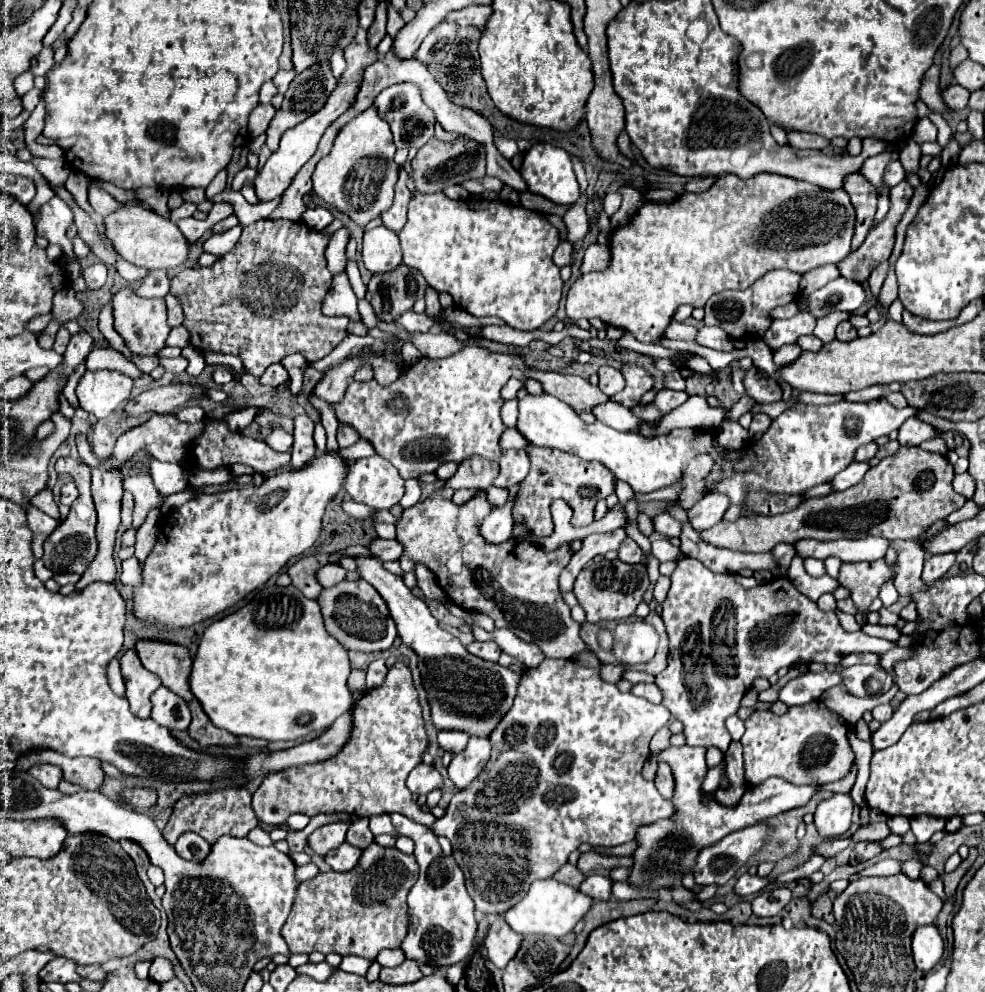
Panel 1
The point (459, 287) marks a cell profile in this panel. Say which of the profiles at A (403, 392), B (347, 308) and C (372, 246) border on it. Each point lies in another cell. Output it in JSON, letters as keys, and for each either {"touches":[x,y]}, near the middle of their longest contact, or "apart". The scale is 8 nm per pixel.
{"A":"apart","B":"apart","C":{"touches":[400,248]}}

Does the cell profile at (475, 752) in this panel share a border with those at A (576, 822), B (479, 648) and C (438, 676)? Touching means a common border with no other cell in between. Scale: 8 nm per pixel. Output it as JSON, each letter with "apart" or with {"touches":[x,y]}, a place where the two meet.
{"A":{"touches":[482,767]},"B":"apart","C":{"touches":[479,736]}}

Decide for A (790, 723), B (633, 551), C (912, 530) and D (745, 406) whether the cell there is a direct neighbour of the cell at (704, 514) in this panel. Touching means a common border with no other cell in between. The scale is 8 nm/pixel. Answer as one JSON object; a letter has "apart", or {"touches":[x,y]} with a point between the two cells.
{"A":"apart","B":"apart","C":{"touches":[712,525]},"D":"apart"}

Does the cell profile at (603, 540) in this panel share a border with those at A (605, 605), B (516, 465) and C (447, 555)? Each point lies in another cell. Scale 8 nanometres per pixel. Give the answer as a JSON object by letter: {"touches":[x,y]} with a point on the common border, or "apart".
{"A":{"touches":[576,577]},"B":"apart","C":{"touches":[561,572]}}

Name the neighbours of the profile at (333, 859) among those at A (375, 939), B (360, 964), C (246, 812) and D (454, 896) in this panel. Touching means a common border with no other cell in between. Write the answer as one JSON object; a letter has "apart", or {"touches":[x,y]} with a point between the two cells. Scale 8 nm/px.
{"A":{"touches":[351,868]},"B":"apart","C":"apart","D":"apart"}

